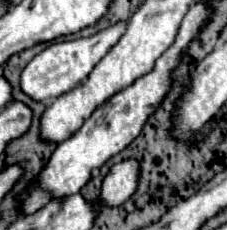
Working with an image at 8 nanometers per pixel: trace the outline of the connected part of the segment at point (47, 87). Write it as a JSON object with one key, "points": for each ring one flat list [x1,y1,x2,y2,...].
{"points":[[121,20,105,30,99,30,97,34,93,34,89,38,77,38,77,40,69,40,69,42,53,42,41,54,37,54,27,64,27,68,21,72,23,92,29,94,33,100,47,102,47,100,55,100,61,94,73,90,79,82,83,82,91,74,91,70,99,64,99,60,121,40,125,30,127,30,127,22]]}

